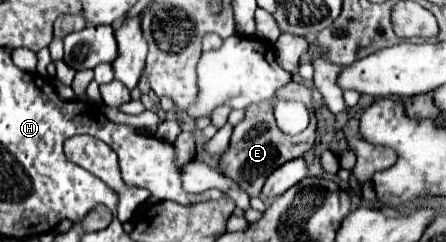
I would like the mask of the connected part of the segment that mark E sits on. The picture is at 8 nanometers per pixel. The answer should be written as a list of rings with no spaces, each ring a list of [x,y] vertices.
[[[288,83],[284,85],[284,89],[280,89],[278,93],[280,99],[294,99],[294,101],[302,101],[308,109],[310,109],[310,125],[300,133],[300,135],[286,135],[276,127],[274,115],[270,111],[270,105],[250,105],[246,109],[244,119],[234,127],[232,139],[230,139],[230,147],[224,153],[224,157],[220,157],[220,171],[234,179],[250,197],[258,197],[268,175],[278,169],[280,165],[284,165],[290,159],[302,157],[306,151],[310,151],[314,147],[314,139],[316,139],[316,115],[314,115],[314,105],[312,105],[312,97],[310,97],[310,89],[304,83]]]

